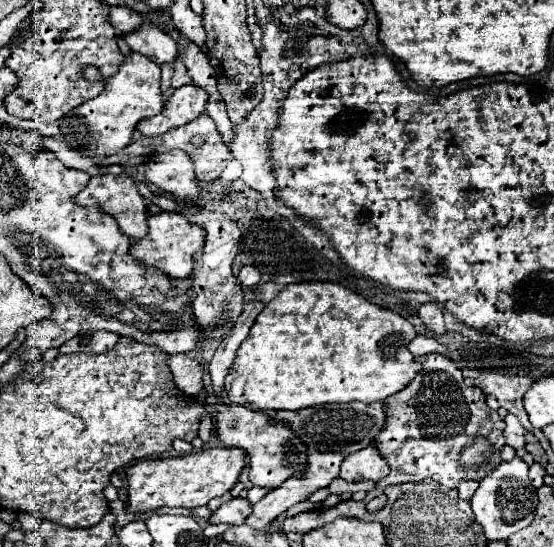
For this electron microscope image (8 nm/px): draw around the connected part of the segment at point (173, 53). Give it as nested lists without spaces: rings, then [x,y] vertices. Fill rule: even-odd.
[[[144,22],[140,30],[132,34],[124,34],[124,38],[134,52],[148,56],[158,66],[166,62],[174,62],[178,58],[178,44],[152,22]]]

